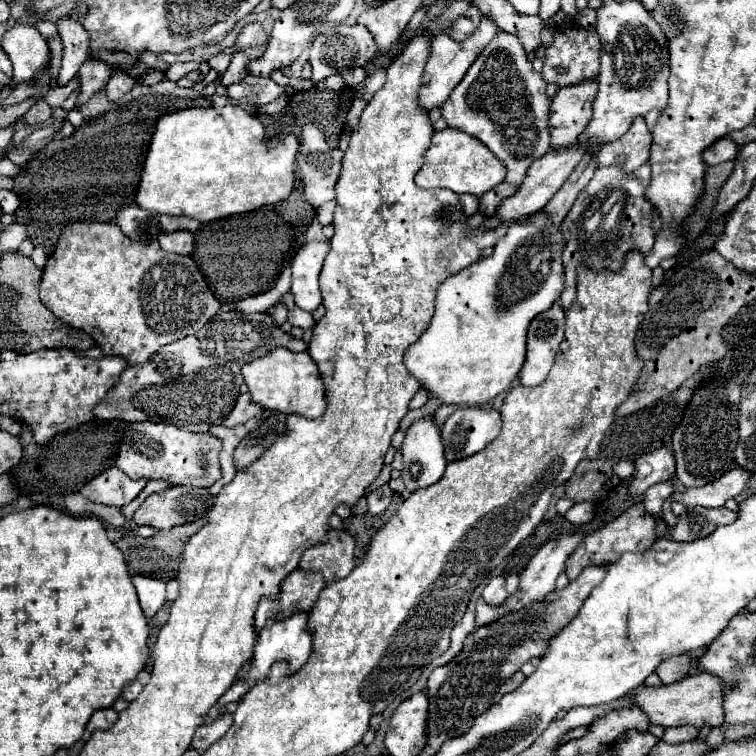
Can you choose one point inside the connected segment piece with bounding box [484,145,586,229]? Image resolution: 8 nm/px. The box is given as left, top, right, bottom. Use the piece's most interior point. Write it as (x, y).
(545, 177)

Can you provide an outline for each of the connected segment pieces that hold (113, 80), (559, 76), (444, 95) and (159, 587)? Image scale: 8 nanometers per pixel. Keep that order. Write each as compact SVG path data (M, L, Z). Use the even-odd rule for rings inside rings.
M114 71L112 73L112 77L110 77L110 81L108 81L108 85L106 85L106 97L108 97L108 101L118 101L118 99L122 99L132 87L134 87L134 77L130 77L130 75L126 75L124 71Z
M562 23L554 29L554 39L546 47L546 59L544 59L544 81L554 83L558 87L576 85L582 81L592 81L600 73L600 37L596 31L588 31L584 27L576 27L574 23ZM554 67L566 67L566 73L556 73Z
M482 17L480 27L466 41L454 41L446 33L440 33L432 39L430 57L428 57L428 63L426 63L426 69L424 69L424 75L422 75L422 87L420 87L420 93L418 93L418 101L422 103L420 107L424 111L430 113L434 107L440 107L448 99L450 91L460 83L460 79L464 77L468 67L474 63L478 53L484 49L486 43L490 43L494 39L494 35L498 31L500 29L488 17Z
M134 575L132 583L134 583L136 591L138 591L144 615L148 619L154 617L156 611L166 603L164 581L160 581L160 579L148 579L148 577L142 577L142 575Z

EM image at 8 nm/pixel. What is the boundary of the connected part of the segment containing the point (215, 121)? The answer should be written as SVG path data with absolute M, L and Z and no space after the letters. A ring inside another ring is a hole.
M226 105L222 109L220 107L208 107L208 109L196 107L196 109L182 109L182 111L164 115L156 123L156 131L153 134L144 162L140 185L138 185L138 191L136 191L136 203L140 207L144 207L146 211L152 211L152 213L166 213L166 215L176 215L176 217L186 215L186 217L198 219L202 223L208 223L208 221L214 221L214 219L224 219L224 217L230 217L230 215L250 213L250 211L256 211L260 207L264 207L264 205L276 205L280 201L286 201L288 195L292 193L292 187L294 187L294 163L296 163L298 145L300 145L300 139L294 133L274 133L274 135L268 135L264 125L260 123L260 119L256 115L246 113L238 105Z

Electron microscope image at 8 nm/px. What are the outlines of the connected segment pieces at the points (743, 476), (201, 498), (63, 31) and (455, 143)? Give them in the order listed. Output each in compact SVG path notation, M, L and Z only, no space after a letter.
M734 467L726 471L720 479L696 487L696 489L686 489L686 493L674 493L676 501L682 501L686 505L700 505L700 507L722 507L728 499L738 497L750 483L752 473Z
M168 487L150 495L136 511L136 525L150 525L154 529L172 529L206 517L212 507L212 495L208 489L198 487Z
M70 17L58 19L56 27L64 43L58 85L66 85L78 73L80 65L88 59L88 33L76 19Z
M446 127L434 133L432 145L424 153L424 165L416 173L416 185L422 189L444 187L458 195L468 193L468 195L480 197L492 187L496 187L498 183L502 183L504 177L506 177L504 165L500 163L500 159L496 159L496 155L492 155L492 151L488 151L488 147L484 147L484 143L480 143L476 137L466 135L458 129Z

